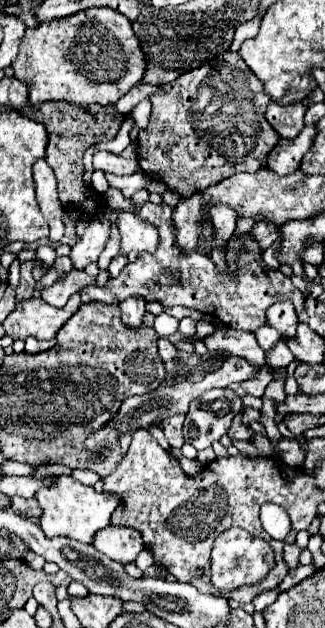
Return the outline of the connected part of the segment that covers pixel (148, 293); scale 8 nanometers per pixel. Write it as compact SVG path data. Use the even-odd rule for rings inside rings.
M146 202L142 206L142 210L136 214L142 216L144 220L152 222L158 228L158 232L160 232L158 250L154 254L140 254L134 264L128 264L120 272L118 278L110 278L104 286L96 286L96 284L86 286L84 292L88 292L92 300L98 300L104 304L114 304L114 302L126 300L128 296L140 294L148 302L158 300L164 308L186 306L186 308L192 308L202 314L218 318L228 328L246 330L246 332L254 332L256 328L264 326L266 310L272 304L290 300L292 290L294 290L292 280L288 276L284 276L280 270L268 268L268 264L260 256L242 252L236 262L236 272L232 273L229 268L226 268L224 272L218 271L218 266L210 258L210 254L216 248L216 242L214 242L216 230L210 220L202 220L202 252L186 254L178 248L176 228L172 224L172 208L168 204ZM178 262L182 262L182 264L178 264ZM166 268L170 268L170 272L182 272L182 276L186 276L186 280L182 280L184 284L174 284L174 280L170 280L170 276L166 276Z

